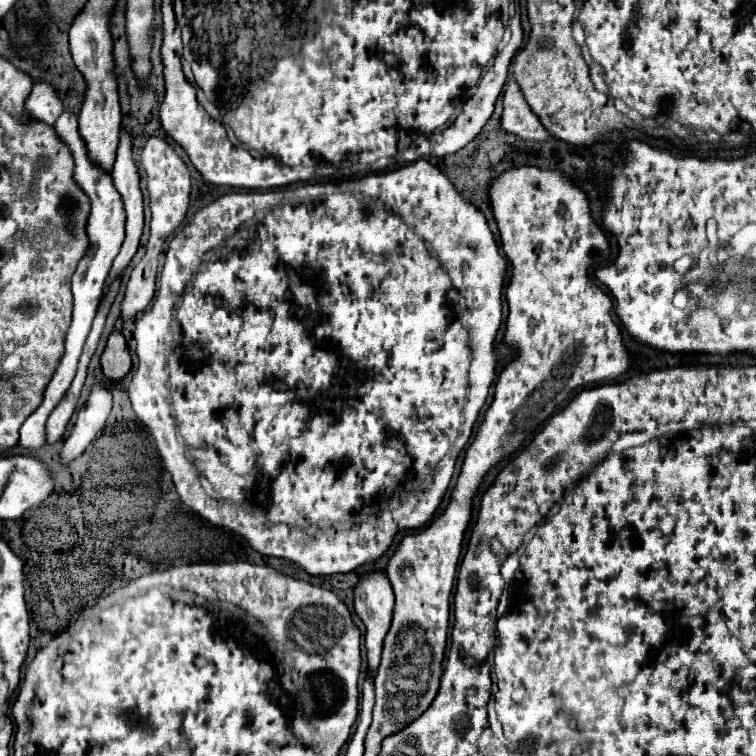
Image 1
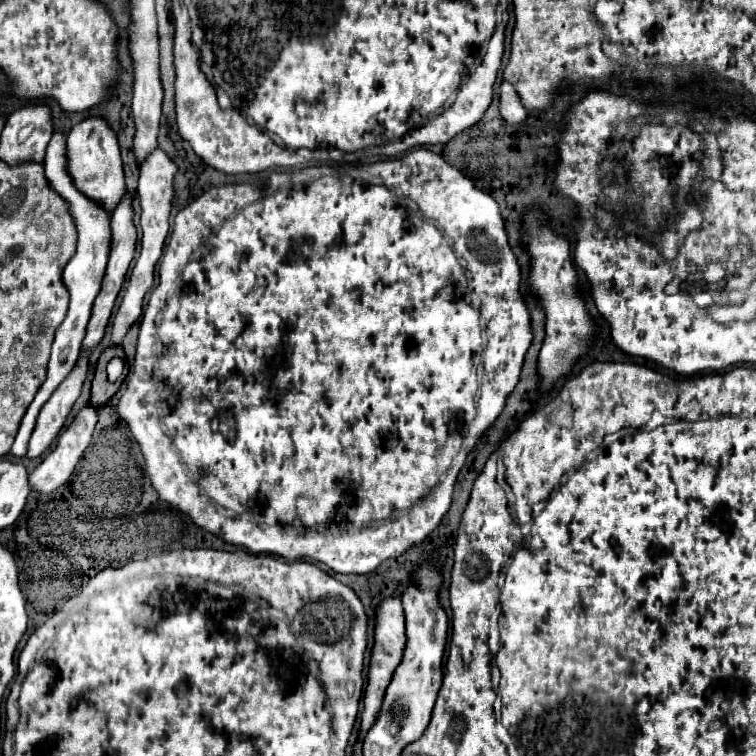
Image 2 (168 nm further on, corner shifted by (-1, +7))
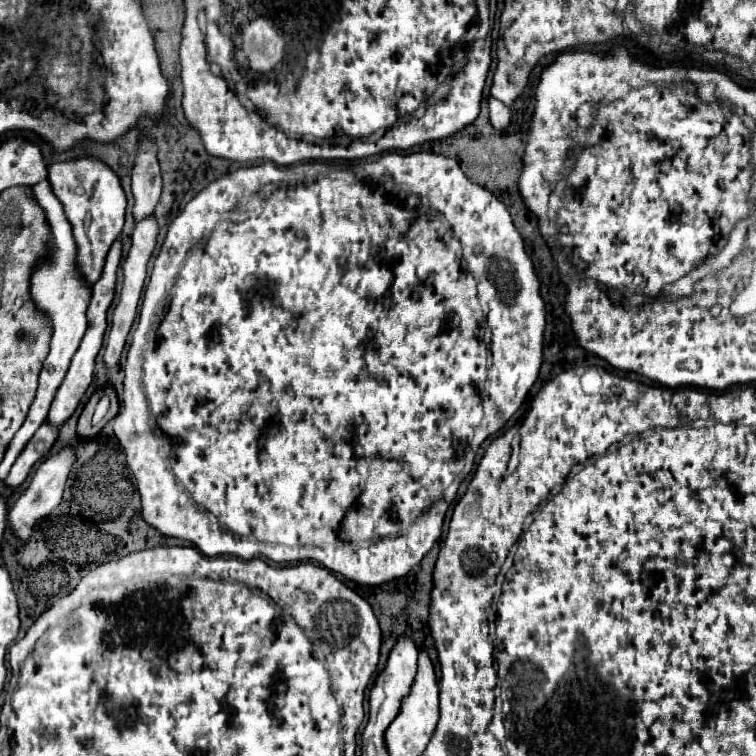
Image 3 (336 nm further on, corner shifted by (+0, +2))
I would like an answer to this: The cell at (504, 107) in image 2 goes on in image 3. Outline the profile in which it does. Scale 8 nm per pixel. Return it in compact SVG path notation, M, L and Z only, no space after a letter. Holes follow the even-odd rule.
M488 98L488 106L490 106L490 124L496 130L502 130L510 124L510 108L506 108L500 100L496 98Z

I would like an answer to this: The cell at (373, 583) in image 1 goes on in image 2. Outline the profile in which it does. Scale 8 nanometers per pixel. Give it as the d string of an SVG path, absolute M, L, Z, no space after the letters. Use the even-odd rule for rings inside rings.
M387 597L375 607L375 643L371 649L371 661L369 661L369 675L367 675L367 687L365 687L365 697L363 697L363 715L361 715L361 731L363 735L367 729L373 725L379 707L381 707L381 697L385 695L385 689L391 681L393 669L401 661L401 653L405 647L405 619L403 619L403 609L401 601L397 597Z

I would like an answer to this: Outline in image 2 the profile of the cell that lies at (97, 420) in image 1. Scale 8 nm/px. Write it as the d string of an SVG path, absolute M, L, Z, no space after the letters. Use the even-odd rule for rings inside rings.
M87 403L75 417L75 421L63 431L59 437L59 443L55 451L51 451L41 465L31 473L31 485L33 491L39 493L51 493L57 487L61 487L69 475L73 473L75 465L79 463L83 451L91 443L93 429L97 425L99 407Z

